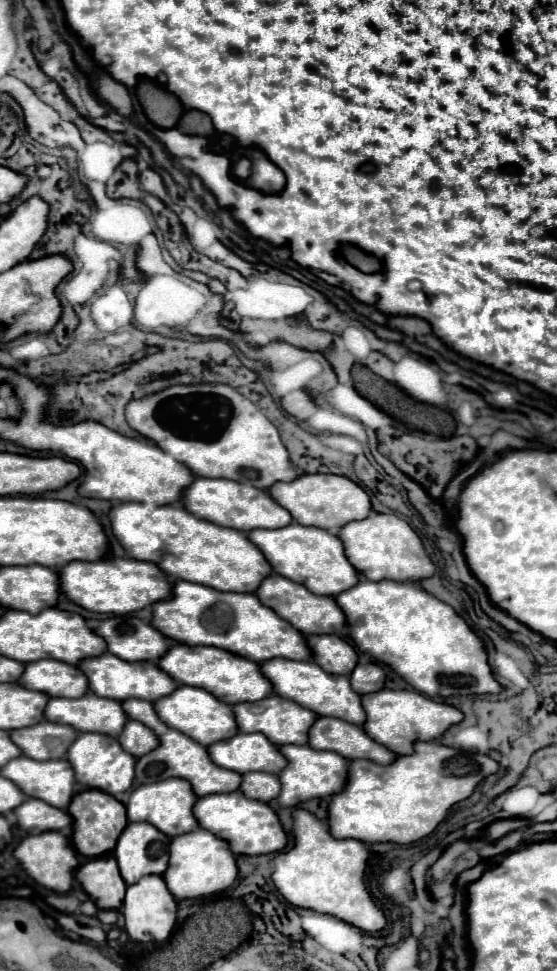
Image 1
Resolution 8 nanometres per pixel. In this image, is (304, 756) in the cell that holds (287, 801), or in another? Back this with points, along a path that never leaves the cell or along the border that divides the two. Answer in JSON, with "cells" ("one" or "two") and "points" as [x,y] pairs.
{"cells":"one","points":[[289,776]]}

